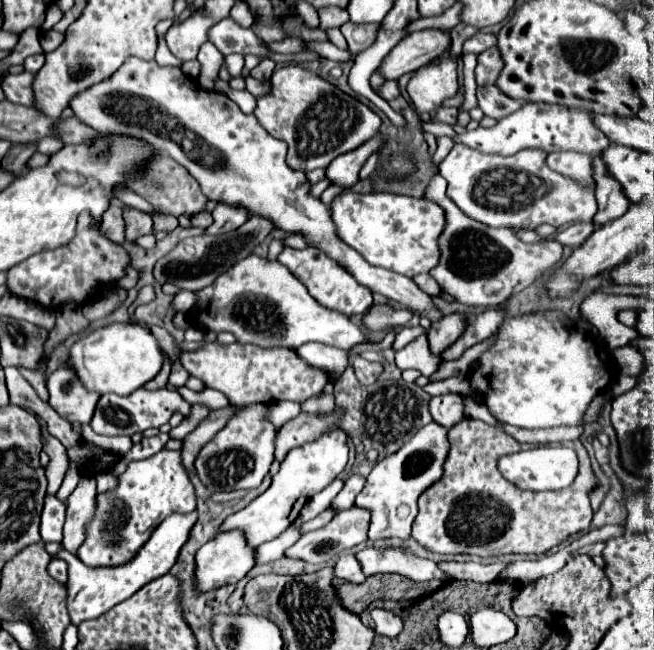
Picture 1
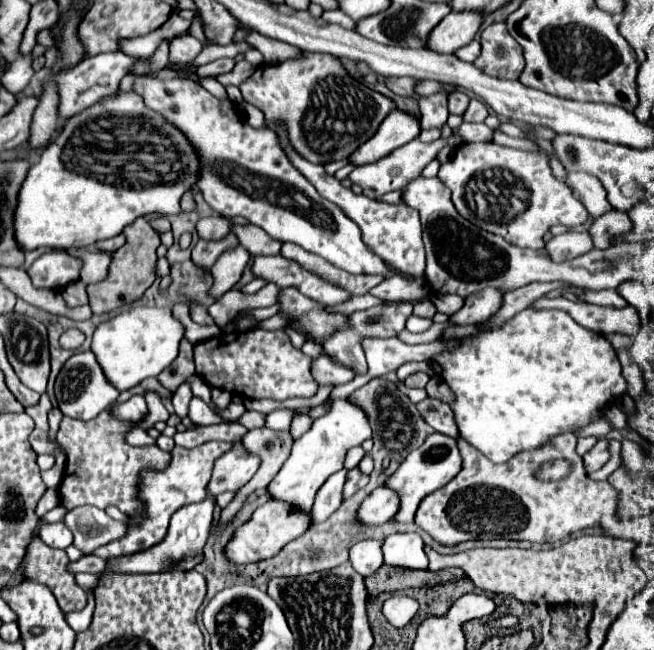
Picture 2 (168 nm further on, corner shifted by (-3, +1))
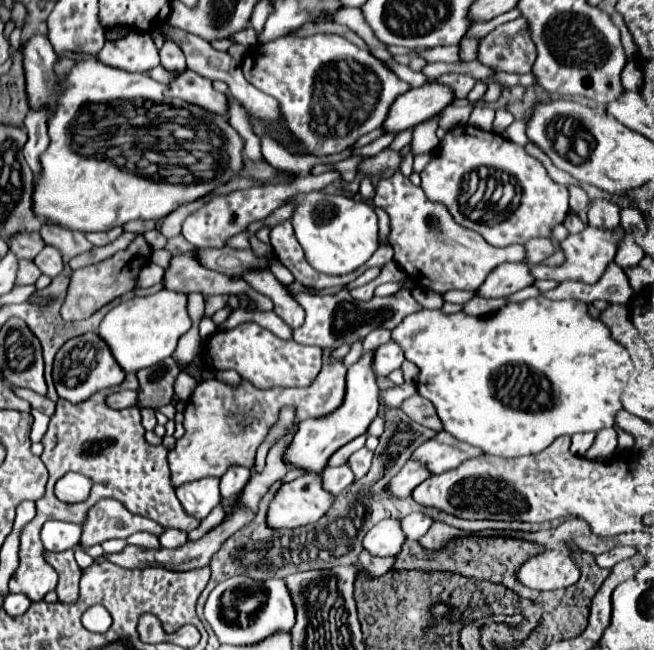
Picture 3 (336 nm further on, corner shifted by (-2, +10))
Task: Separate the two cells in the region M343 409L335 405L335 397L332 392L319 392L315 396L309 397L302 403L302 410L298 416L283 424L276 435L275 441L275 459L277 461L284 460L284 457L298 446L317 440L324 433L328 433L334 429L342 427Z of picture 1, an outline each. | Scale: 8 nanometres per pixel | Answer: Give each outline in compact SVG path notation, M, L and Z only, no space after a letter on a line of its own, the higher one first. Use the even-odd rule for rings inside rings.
M319 392L302 403L301 412L307 412L309 414L325 414L331 412L335 407L334 393Z
M337 406L325 414L301 412L280 427L275 441L275 459L284 460L293 448L317 440L331 430L341 429L342 417L343 409Z

